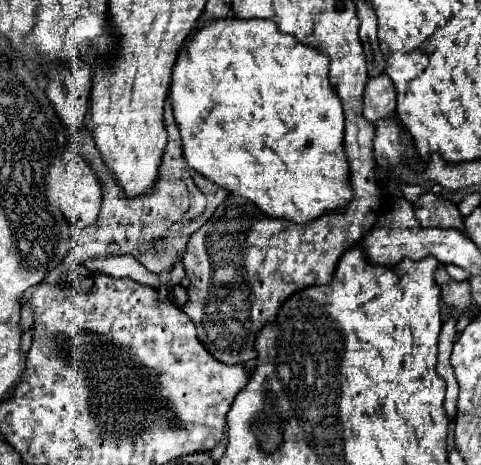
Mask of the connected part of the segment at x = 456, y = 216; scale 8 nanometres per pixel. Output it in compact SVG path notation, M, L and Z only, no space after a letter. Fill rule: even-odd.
M424 194L414 204L414 212L422 224L422 228L454 228L464 232L464 218L460 210L434 194Z

